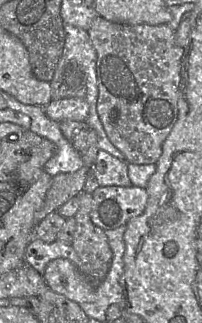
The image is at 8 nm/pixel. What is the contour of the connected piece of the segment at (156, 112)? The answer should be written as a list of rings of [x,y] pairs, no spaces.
[[[100,16],[88,29],[97,54],[97,113],[110,142],[123,154],[129,164],[156,164],[162,145],[178,116],[178,96],[181,58],[184,48],[175,43],[175,30],[167,24],[129,25],[111,22]]]

